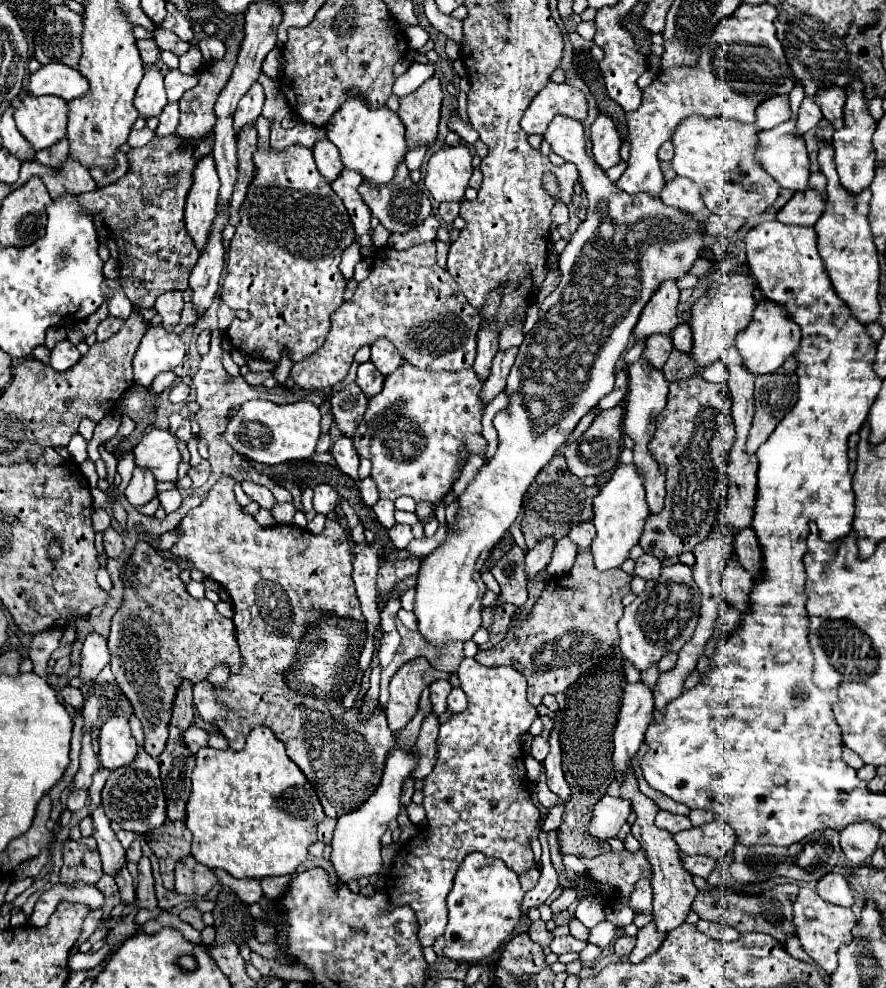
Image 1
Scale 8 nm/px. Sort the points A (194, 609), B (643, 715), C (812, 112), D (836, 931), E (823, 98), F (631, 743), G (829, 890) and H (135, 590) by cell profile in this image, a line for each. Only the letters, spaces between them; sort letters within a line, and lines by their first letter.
A H
B F
C
D
E
G

